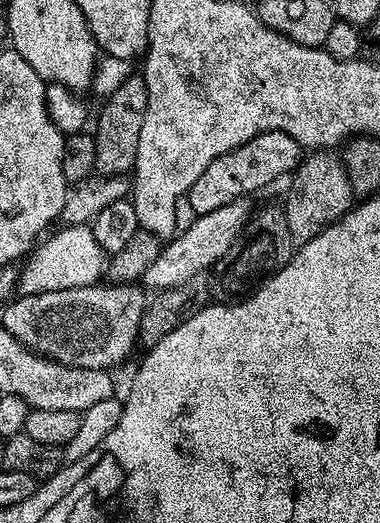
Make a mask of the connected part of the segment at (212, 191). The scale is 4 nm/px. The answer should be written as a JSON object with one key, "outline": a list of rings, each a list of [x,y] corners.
{"outline":[[[278,131],[259,133],[254,139],[226,151],[226,155],[218,155],[198,175],[194,187],[190,187],[186,196],[190,199],[190,207],[194,207],[197,215],[218,211],[218,207],[226,207],[241,199],[251,198],[251,193],[264,189],[275,183],[279,177],[287,178],[302,160],[302,147],[290,135]]]}

